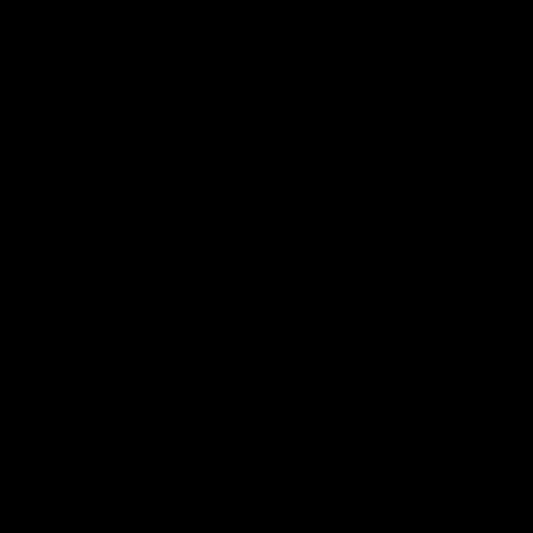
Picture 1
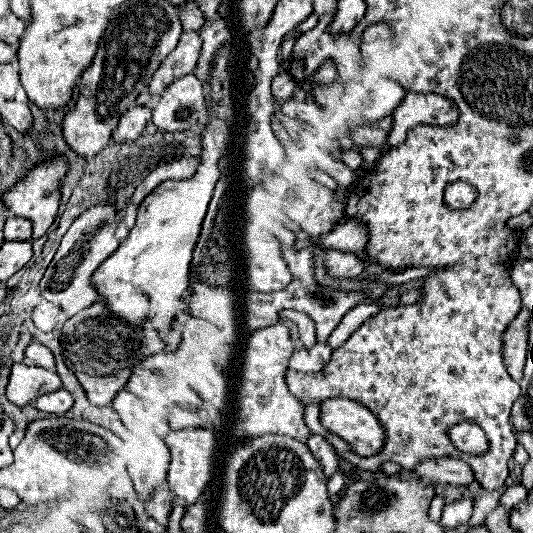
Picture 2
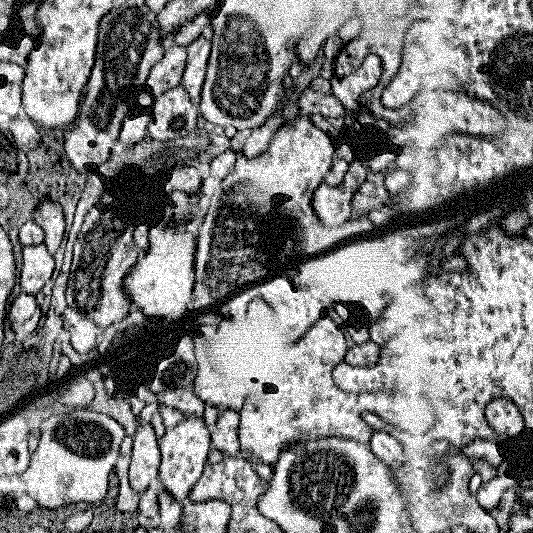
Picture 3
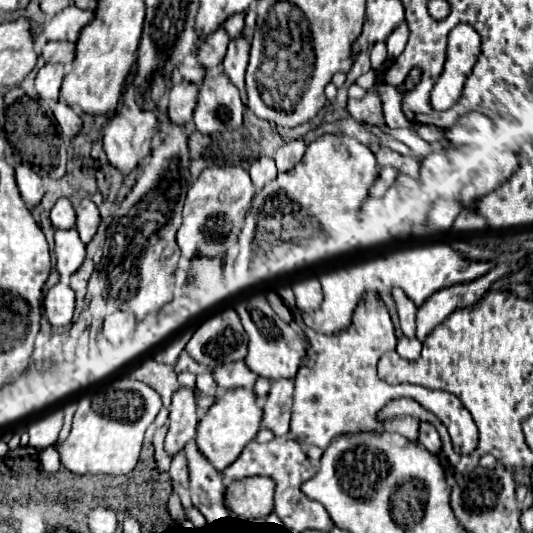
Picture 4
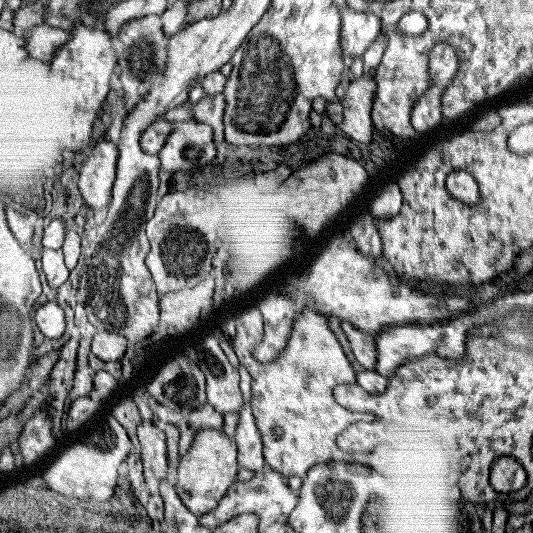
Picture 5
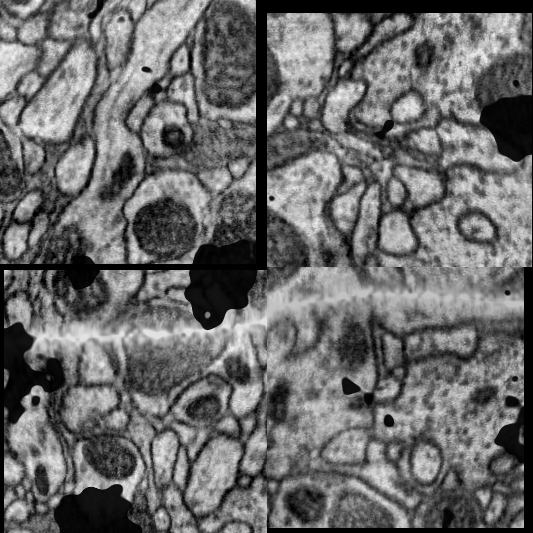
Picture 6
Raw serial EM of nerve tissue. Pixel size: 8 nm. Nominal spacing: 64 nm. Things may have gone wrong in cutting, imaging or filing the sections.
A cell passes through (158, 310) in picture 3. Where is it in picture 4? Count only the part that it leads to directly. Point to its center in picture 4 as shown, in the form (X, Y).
(206, 275)

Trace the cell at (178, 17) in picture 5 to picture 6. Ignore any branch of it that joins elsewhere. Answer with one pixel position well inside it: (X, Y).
(137, 6)

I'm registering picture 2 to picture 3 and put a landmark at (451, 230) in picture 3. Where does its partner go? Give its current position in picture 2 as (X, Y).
(427, 271)

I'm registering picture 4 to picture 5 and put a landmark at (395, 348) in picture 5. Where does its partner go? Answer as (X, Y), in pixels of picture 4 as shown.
(435, 313)

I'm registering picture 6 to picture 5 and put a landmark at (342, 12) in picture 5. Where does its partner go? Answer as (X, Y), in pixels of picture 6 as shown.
(329, 19)

